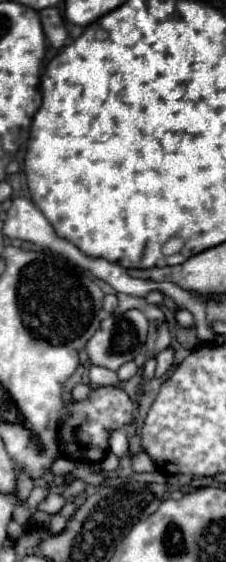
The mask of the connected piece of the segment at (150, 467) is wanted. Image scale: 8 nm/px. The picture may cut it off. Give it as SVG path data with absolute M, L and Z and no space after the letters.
M144 451L132 453L130 461L132 461L132 471L134 473L154 473L156 471L156 465L152 463L152 459L148 459L148 455Z

